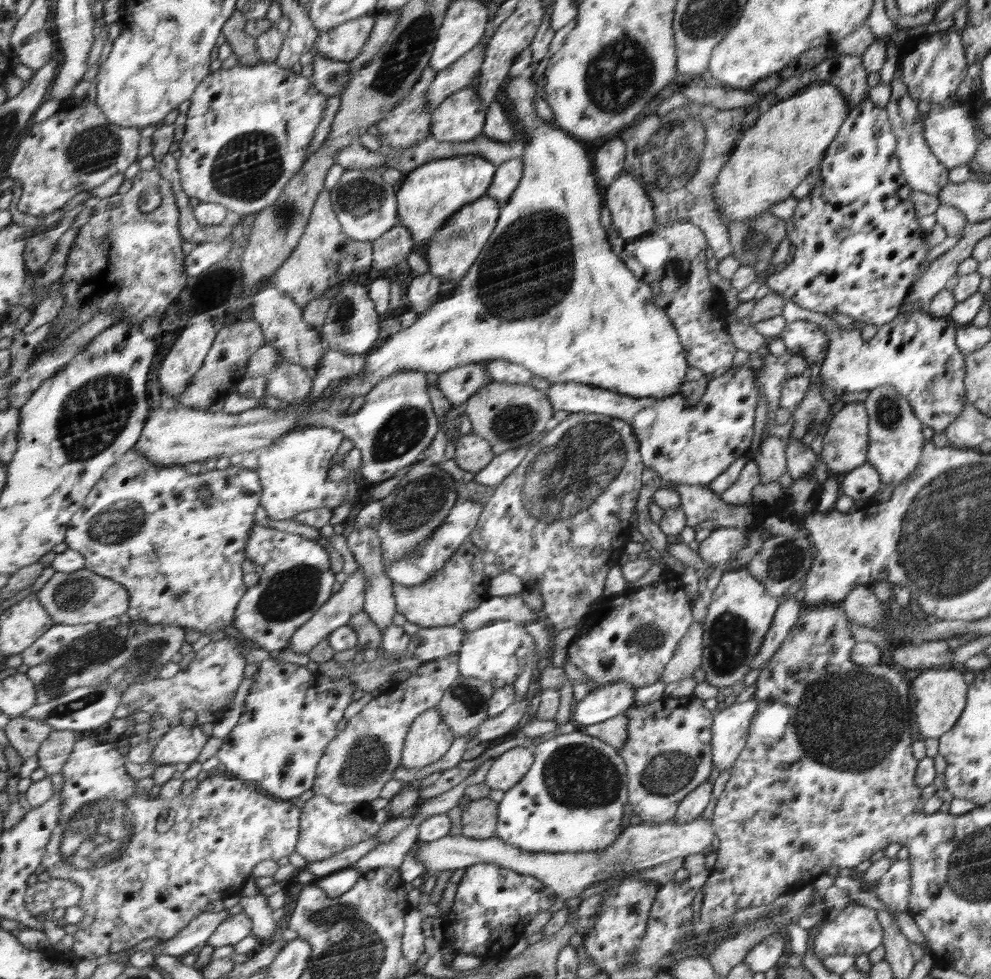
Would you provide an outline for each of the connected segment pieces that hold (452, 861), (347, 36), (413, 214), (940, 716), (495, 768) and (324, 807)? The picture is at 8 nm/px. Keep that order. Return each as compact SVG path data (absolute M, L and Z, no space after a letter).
M672 816L672 819L664 820L663 823L641 822L636 826L628 826L620 838L604 851L530 852L508 844L498 836L474 839L462 834L448 834L438 840L420 845L420 849L416 849L416 858L420 858L420 862L424 864L426 875L443 870L456 871L459 868L468 868L480 863L502 865L504 868L538 877L545 885L552 885L555 892L567 900L584 892L586 888L608 879L608 876L616 872L652 869L673 858L685 858L690 854L702 853L711 846L714 834L715 830L711 821L704 820L702 816L686 824L676 824L676 818Z
M361 16L359 19L340 24L328 32L318 30L315 50L321 56L350 63L363 54L374 28L372 16Z
M466 154L430 160L410 173L403 176L399 185L399 215L400 222L412 235L419 247L428 243L431 236L440 230L446 220L462 206L482 199L491 187L497 172L494 162L482 158L480 154Z
M951 666L930 669L917 676L912 682L914 700L913 712L916 715L917 729L924 738L940 738L959 722L966 706L968 684L962 678L962 671Z
M522 746L511 748L494 759L484 783L492 790L510 790L531 770L534 762L532 749Z
M316 794L306 802L300 819L300 838L295 851L307 862L328 859L348 847L354 847L355 844L374 836L380 826L372 820L374 812L370 805L335 804L323 795Z

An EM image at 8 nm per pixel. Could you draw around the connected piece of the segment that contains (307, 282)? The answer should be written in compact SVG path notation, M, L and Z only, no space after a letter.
M325 188L316 199L315 208L311 212L311 220L307 224L303 238L299 240L298 246L292 251L287 262L276 270L273 284L304 309L318 296L322 297L328 288L340 284L342 280L348 280L354 274L369 270L370 262L372 262L372 242L355 241L343 232L338 214L332 208L330 192Z

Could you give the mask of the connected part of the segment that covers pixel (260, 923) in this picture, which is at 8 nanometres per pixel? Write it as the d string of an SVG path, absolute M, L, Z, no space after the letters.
M257 893L255 896L240 895L240 904L242 904L242 913L250 916L252 920L251 935L260 936L264 940L274 940L276 931L276 921L272 917L273 909L268 905L266 895Z

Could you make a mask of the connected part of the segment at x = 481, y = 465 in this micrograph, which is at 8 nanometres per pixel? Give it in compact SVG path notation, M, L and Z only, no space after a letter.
M471 432L459 435L455 443L456 464L474 475L486 468L494 459L494 451L490 452L490 441Z

